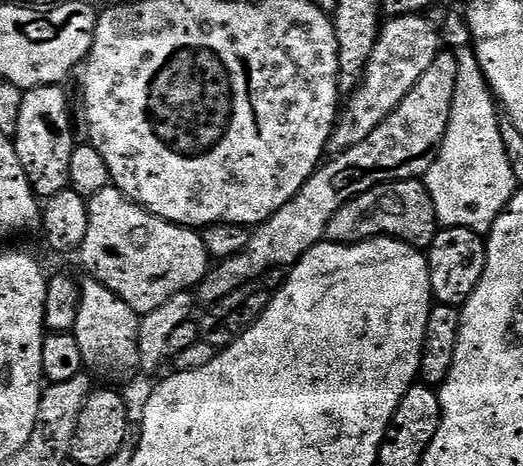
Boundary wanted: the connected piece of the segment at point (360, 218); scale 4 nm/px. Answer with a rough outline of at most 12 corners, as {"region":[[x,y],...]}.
{"region":[[423,179],[375,184],[330,218],[327,239],[391,236],[427,250],[442,225]]}

